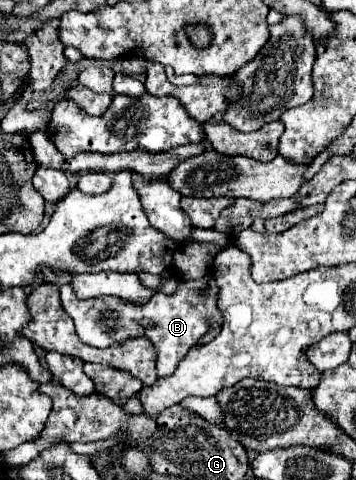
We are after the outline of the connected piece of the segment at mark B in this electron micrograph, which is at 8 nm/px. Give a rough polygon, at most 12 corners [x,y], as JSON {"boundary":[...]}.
{"boundary":[[213,271],[147,303],[105,295],[61,305],[83,343],[145,337],[157,375],[221,325]]}

